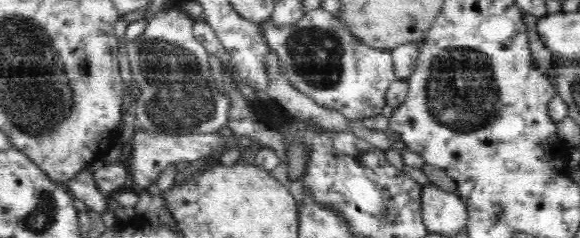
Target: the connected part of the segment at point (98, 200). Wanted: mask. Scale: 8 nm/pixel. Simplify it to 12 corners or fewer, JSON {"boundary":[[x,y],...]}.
{"boundary":[[89,169],[64,187],[88,209],[107,212],[111,199],[99,189]]}

